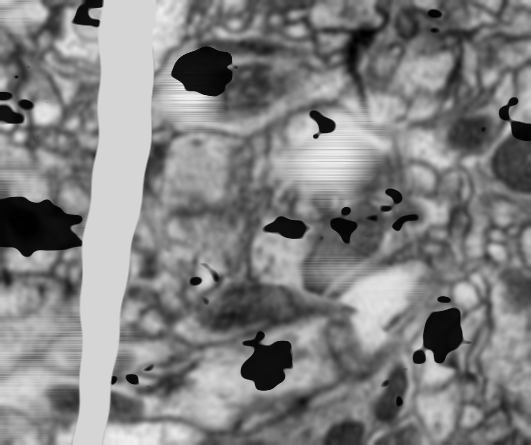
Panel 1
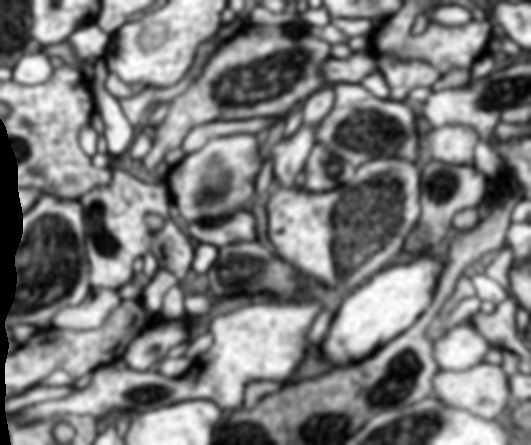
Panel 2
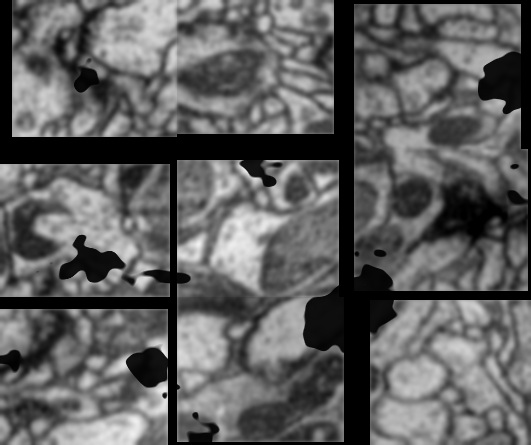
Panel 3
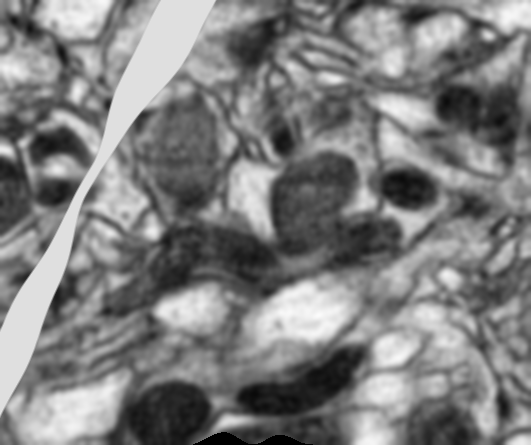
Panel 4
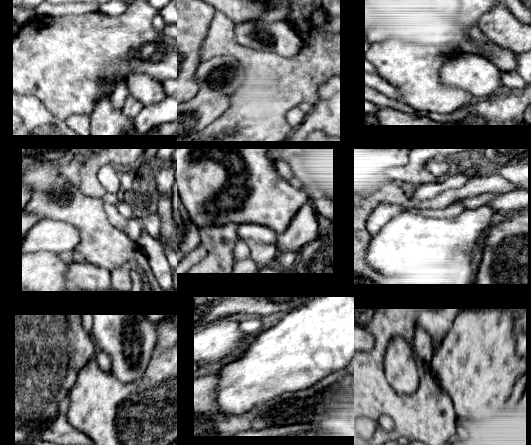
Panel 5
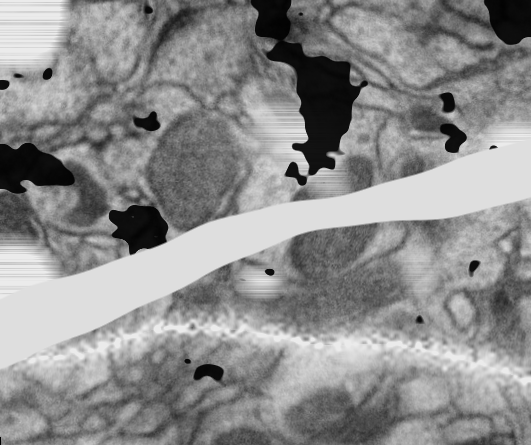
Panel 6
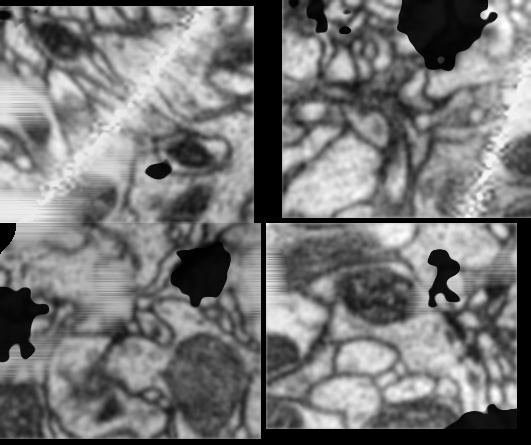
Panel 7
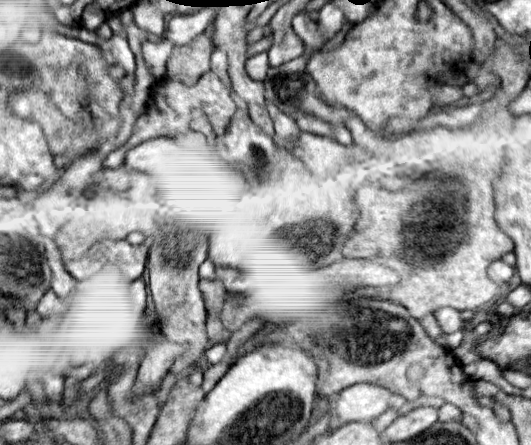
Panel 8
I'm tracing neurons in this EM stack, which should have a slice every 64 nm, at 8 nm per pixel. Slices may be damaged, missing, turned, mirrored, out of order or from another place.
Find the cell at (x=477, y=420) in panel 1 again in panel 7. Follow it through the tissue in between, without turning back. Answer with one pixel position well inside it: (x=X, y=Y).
(x=413, y=388)

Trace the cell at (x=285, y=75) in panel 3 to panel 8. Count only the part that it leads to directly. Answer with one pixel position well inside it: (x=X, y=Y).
(x=313, y=125)

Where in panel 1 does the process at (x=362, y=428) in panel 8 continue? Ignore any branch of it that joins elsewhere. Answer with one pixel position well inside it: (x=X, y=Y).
(x=441, y=413)

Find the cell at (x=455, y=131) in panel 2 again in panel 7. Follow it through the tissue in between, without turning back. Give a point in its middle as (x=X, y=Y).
(x=190, y=218)

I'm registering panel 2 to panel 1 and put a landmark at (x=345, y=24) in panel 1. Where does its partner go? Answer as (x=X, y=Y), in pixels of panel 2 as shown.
(x=361, y=11)

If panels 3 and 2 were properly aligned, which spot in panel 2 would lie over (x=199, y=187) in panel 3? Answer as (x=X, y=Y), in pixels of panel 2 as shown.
(x=230, y=181)

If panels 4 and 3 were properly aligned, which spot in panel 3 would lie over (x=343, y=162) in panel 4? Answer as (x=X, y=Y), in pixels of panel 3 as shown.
(x=364, y=185)

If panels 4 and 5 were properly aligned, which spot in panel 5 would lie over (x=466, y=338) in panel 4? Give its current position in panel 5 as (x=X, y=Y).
(x=129, y=243)

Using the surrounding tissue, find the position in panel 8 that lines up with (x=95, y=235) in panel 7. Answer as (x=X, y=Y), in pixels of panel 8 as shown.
(x=38, y=92)

